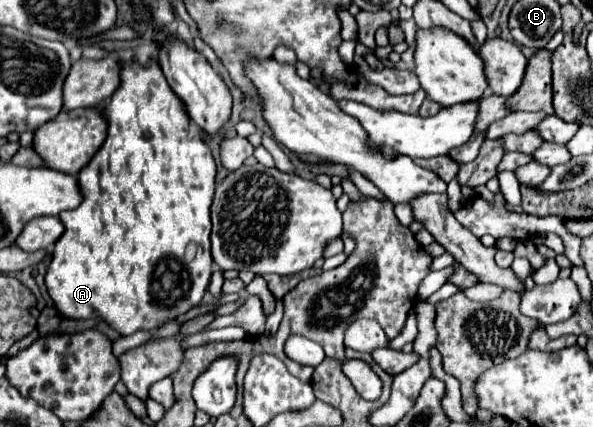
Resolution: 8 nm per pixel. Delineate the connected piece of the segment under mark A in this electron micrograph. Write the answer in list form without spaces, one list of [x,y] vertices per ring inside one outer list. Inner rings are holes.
[[[154,61],[150,69],[144,69],[140,65],[128,65],[124,63],[122,69],[122,83],[118,87],[118,91],[112,95],[110,105],[106,105],[106,117],[108,117],[108,137],[104,141],[104,145],[100,147],[100,151],[92,157],[92,161],[78,173],[78,181],[80,181],[80,189],[84,195],[84,201],[72,209],[72,211],[62,211],[60,219],[66,227],[64,235],[56,241],[54,251],[52,251],[52,261],[48,265],[46,271],[46,287],[48,287],[48,295],[54,301],[54,307],[58,311],[60,317],[66,319],[92,319],[92,317],[100,317],[104,319],[112,329],[116,329],[122,337],[132,335],[136,331],[154,331],[174,319],[178,319],[180,315],[188,313],[192,307],[200,305],[206,287],[210,283],[212,277],[212,255],[210,255],[210,205],[212,205],[212,197],[214,197],[214,177],[216,177],[216,163],[212,159],[210,149],[206,147],[206,143],[202,141],[202,137],[192,139],[190,135],[190,119],[186,115],[186,109],[182,105],[182,101],[174,95],[174,91],[168,87],[162,69],[158,67],[158,63]],[[194,245],[196,253],[188,255],[188,247]]]

